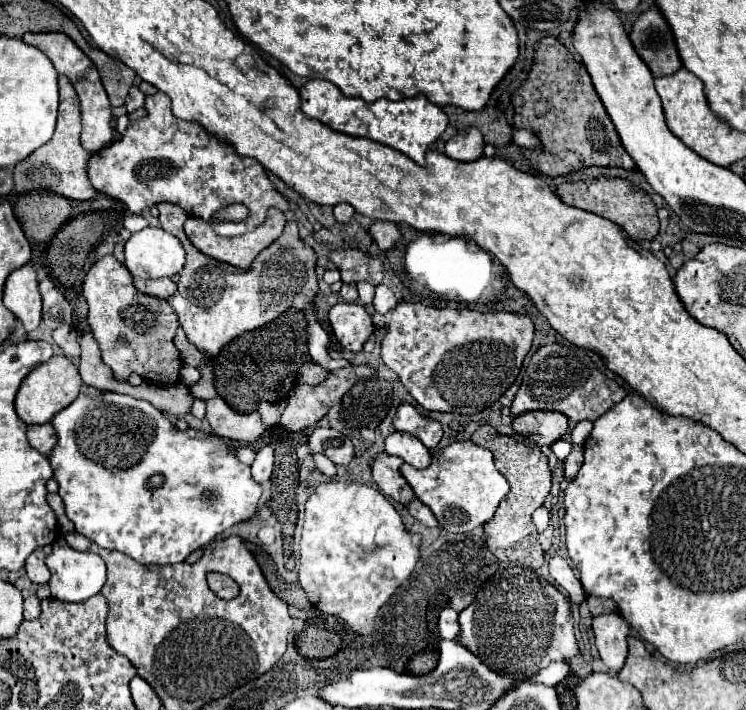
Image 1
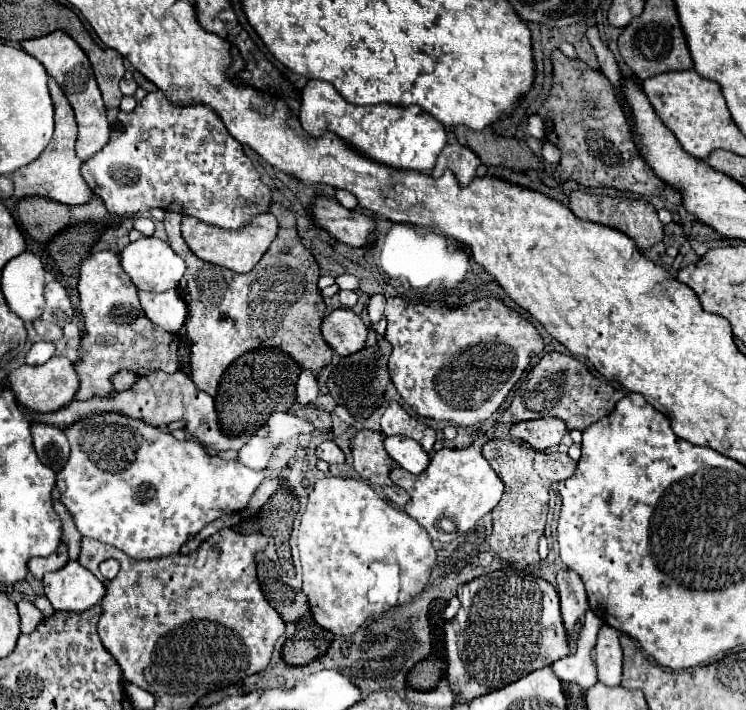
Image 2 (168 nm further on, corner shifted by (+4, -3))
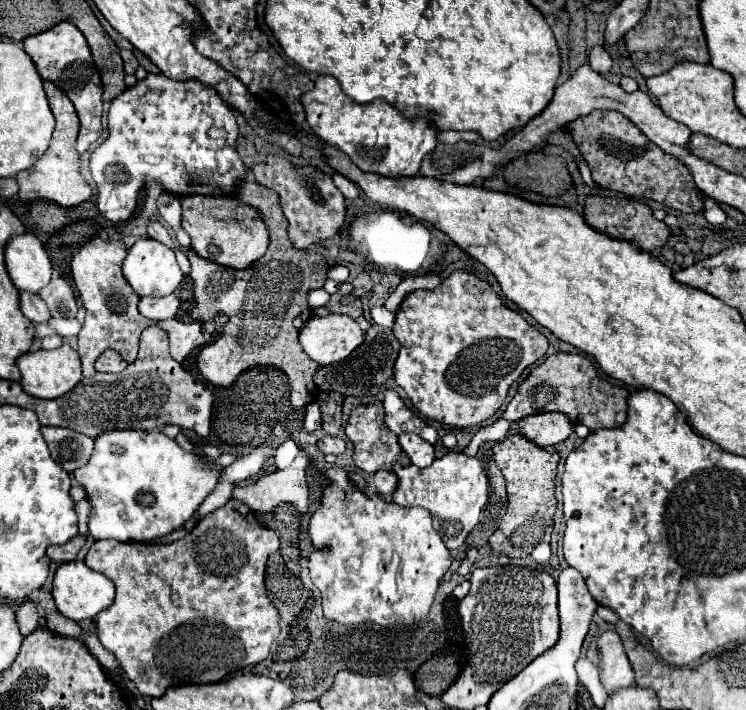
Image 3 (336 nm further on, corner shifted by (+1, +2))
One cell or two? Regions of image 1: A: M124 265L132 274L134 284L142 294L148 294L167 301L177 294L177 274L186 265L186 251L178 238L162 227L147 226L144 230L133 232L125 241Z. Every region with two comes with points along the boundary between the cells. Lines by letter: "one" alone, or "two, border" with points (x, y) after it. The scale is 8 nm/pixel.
A: two, border (133, 277), (137, 276), (145, 279), (159, 277), (175, 278)

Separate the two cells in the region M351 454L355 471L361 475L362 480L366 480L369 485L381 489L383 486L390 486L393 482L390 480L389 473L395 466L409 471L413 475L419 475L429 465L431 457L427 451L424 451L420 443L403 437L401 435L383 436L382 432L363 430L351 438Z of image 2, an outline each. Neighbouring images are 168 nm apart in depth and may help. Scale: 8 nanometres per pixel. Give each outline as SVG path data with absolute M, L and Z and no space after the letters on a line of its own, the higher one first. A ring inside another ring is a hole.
M363 430L351 438L351 454L355 471L369 485L381 489L390 486L389 473L396 464L384 447L382 432Z
M401 435L385 436L384 447L397 466L413 475L422 473L431 459L420 443Z

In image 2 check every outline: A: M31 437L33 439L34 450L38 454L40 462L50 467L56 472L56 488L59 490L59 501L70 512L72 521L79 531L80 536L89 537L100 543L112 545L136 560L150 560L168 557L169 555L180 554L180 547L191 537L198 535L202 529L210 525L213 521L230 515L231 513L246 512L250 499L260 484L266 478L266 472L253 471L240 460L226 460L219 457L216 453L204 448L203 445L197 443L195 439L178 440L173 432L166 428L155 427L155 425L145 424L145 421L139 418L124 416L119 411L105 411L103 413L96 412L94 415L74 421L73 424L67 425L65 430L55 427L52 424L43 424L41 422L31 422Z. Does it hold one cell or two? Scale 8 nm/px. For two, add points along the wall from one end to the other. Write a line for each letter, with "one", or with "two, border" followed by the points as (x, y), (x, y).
A: two, border (63, 430), (69, 445), (69, 452), (65, 463), (57, 472)

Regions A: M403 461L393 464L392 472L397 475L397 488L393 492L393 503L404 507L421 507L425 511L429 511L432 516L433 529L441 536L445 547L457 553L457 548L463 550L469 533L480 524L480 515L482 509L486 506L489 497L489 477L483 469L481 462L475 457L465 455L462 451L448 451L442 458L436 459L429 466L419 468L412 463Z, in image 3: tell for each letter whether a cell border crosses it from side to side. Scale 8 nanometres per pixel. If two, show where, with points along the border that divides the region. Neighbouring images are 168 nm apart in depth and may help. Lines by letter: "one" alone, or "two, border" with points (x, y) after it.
A: one

